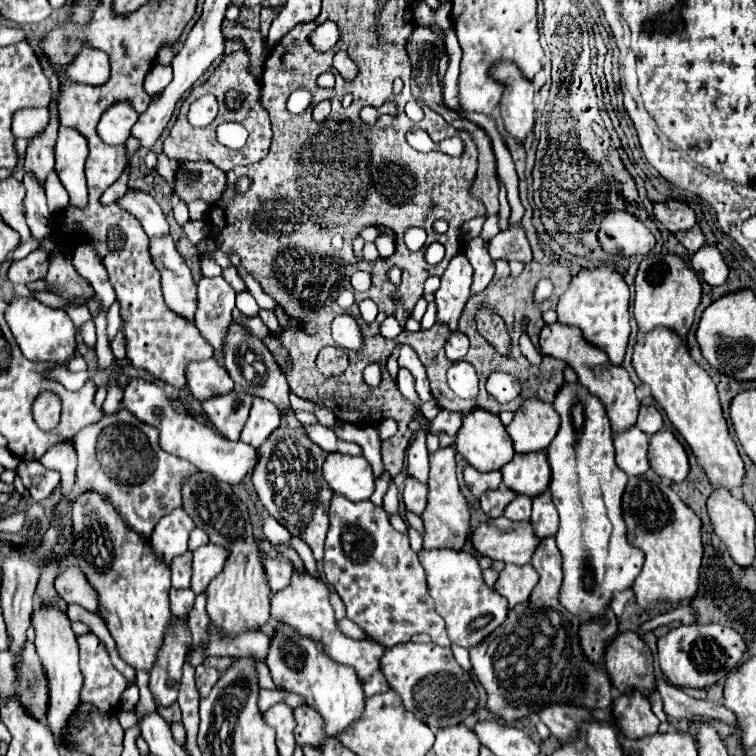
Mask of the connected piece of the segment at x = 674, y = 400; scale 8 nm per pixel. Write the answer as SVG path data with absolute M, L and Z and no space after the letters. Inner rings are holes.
M658 326L648 334L638 334L632 366L638 378L650 386L652 398L666 412L672 426L682 434L710 482L718 482L724 488L738 488L744 480L744 462L738 454L734 440L730 438L728 424L722 416L716 384L702 370L688 352L686 342L670 328Z

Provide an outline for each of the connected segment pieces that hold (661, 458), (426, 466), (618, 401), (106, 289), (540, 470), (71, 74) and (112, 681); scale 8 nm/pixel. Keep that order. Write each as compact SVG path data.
M660 430L650 438L648 460L660 478L670 478L672 482L682 482L690 472L684 446L670 430Z
M420 430L414 434L414 442L408 450L408 476L424 484L428 480L428 470L430 470L430 462L426 452L426 434Z
M560 322L544 326L542 334L540 334L540 352L546 354L546 356L564 360L568 366L574 368L574 372L578 374L578 382L584 384L588 390L592 390L594 396L598 396L602 400L614 432L628 430L630 426L636 424L640 402L636 400L636 394L634 394L634 388L636 388L634 382L630 380L624 366L610 364L606 352L602 352L600 348L596 348L594 344L584 340L580 328L566 326L566 324L560 324Z
M78 244L74 246L74 252L72 252L72 264L76 268L76 272L86 278L90 282L90 286L94 288L96 292L96 298L88 300L88 308L92 314L98 314L100 308L110 308L112 302L116 300L116 294L114 294L114 288L110 284L108 278L108 272L98 252L92 248L92 244Z
M532 452L532 456L514 456L500 472L506 488L528 498L540 496L550 484L546 452Z
M84 48L80 56L68 66L62 74L62 80L76 80L82 84L100 86L110 78L110 64L104 52L96 52L92 48Z
M94 634L78 636L80 672L84 676L80 698L96 704L102 712L118 708L120 694L128 686L126 678L112 666L104 644Z

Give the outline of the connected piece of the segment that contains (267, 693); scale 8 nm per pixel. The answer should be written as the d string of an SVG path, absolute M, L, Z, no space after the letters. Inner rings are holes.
M260 690L260 710L266 712L270 706L274 706L276 702L284 700L284 694L278 690Z

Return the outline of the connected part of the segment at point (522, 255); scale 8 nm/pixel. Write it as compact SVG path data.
M516 224L516 226L510 226L508 230L498 232L488 242L488 250L493 261L503 259L508 262L513 260L530 262L532 260L532 250L522 224Z

